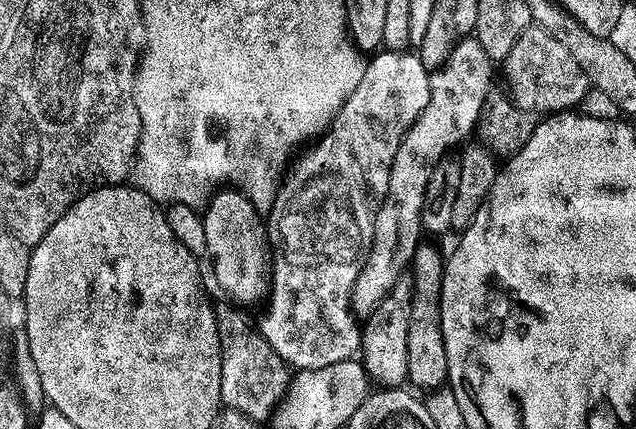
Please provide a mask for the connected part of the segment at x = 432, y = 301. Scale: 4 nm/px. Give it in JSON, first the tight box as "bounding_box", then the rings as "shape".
{"bounding_box":[409,243,447,390],"shape":[[[419,243],[414,252],[412,267],[414,266],[414,297],[410,303],[410,375],[409,383],[415,389],[425,390],[437,387],[447,379],[446,347],[442,341],[442,326],[438,314],[438,301],[442,297],[442,269],[444,256],[441,256],[432,245]]]}

